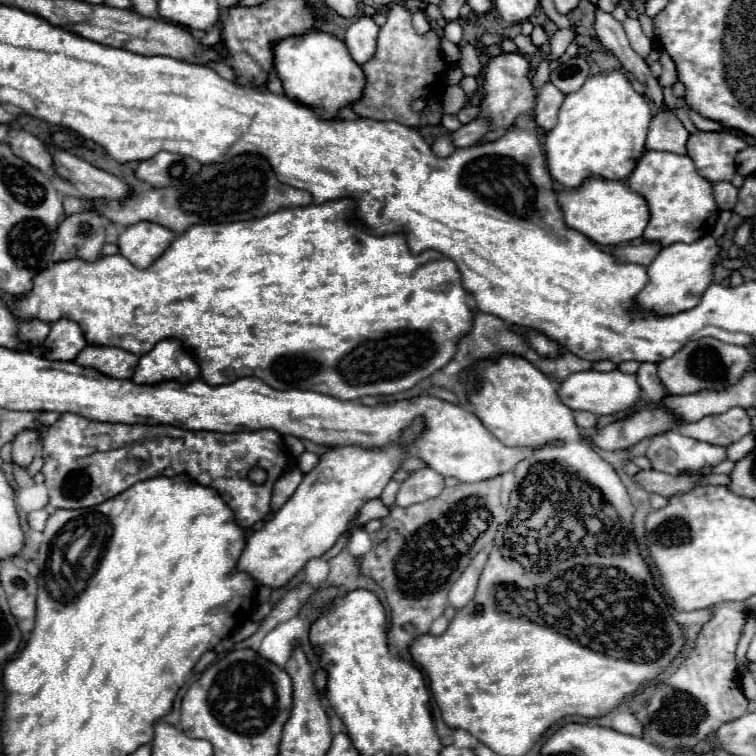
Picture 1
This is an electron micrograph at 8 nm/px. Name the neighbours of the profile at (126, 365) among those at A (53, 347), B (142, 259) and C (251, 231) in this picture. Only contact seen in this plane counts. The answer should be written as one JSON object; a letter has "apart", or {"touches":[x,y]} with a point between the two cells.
{"A":{"touches":[79,352]},"B":"apart","C":{"touches":[117,347]}}

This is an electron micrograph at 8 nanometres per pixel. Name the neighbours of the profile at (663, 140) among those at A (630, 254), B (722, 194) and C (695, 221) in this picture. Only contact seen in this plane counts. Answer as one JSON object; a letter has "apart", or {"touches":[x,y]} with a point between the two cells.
{"A":"apart","B":"apart","C":{"touches":[667,151]}}

